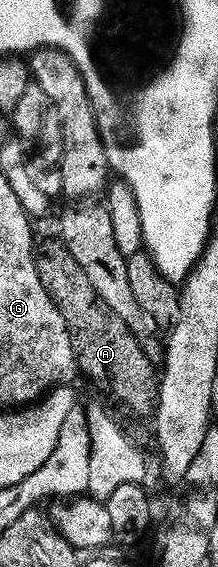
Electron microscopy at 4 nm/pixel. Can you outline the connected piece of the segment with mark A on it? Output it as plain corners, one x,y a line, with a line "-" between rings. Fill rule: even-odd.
55,241
37,255
41,285
49,293
49,297
57,305
61,317
65,317
65,325
69,329
69,337
73,341
75,358
79,360
79,371
89,378
96,379
103,387
111,390
111,395
128,412
137,409
140,420
150,420
159,405
160,372
156,360
150,359
143,352
143,344
137,336
127,328
125,321
112,313
110,307
89,285
89,277
73,261
69,249
62,242

